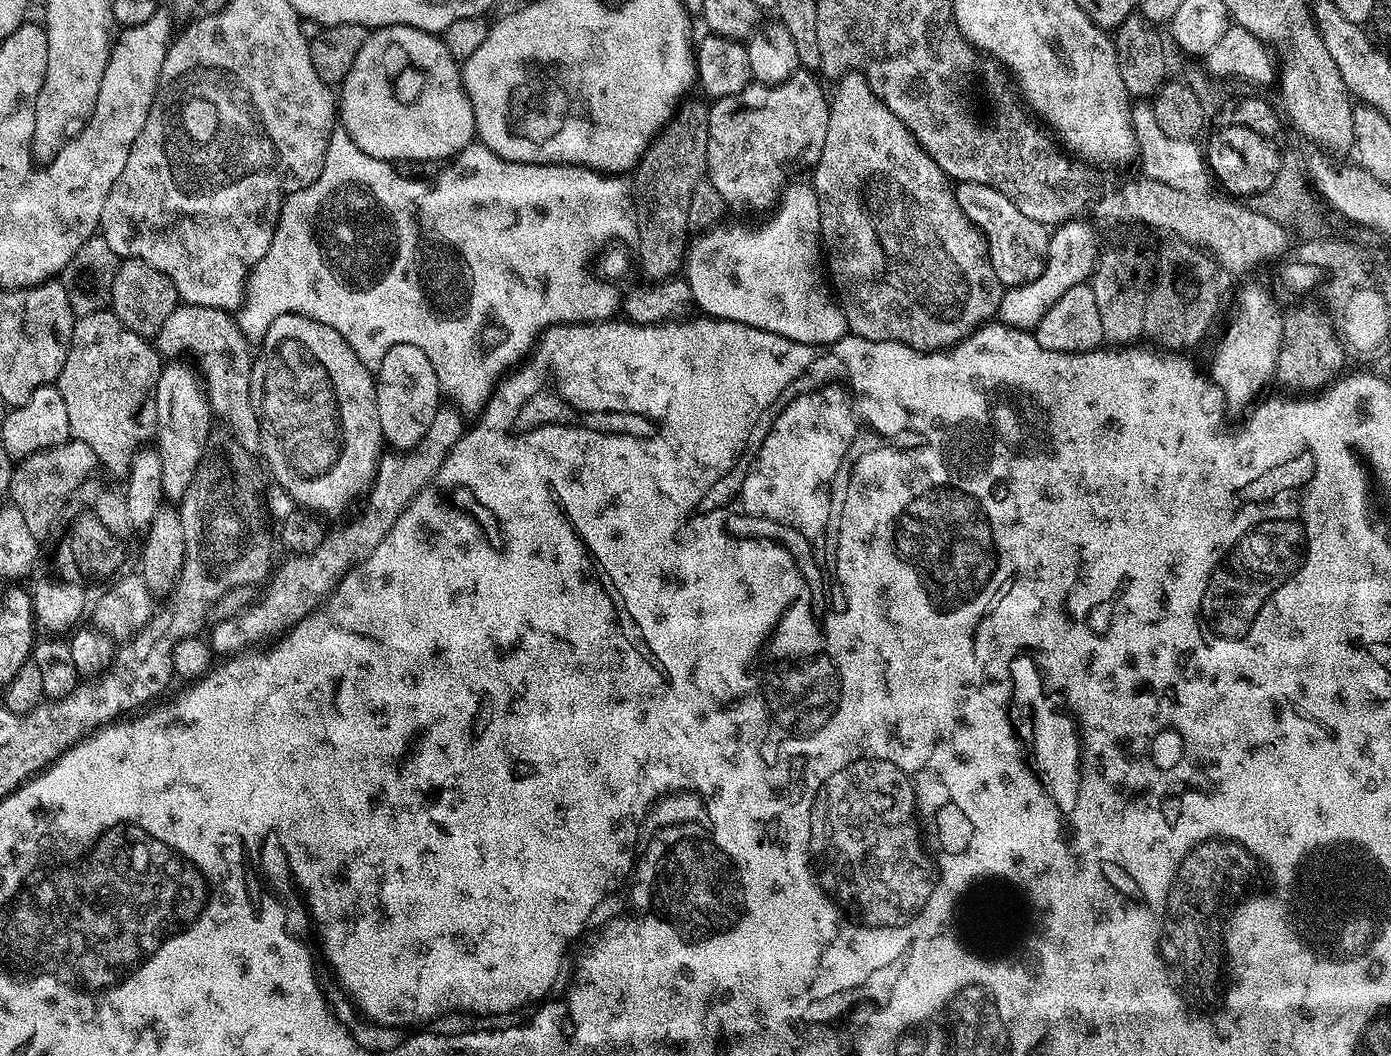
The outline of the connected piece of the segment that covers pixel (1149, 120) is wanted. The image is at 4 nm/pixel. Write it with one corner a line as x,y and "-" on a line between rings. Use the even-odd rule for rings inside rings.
1136,102
1131,105
1130,117
1138,161
1144,167
1143,175
1154,182
1166,182
1166,186
1174,186
1174,190
1182,190
1195,196
1205,195
1209,191
1210,173
1205,153
1192,138
1179,140
1168,136
1162,126
1158,126
1158,118
1154,114
1151,103

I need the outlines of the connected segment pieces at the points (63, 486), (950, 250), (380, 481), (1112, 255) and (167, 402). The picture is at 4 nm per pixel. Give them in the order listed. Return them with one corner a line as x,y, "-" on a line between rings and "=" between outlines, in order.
69,438
64,444
30,454
13,467
8,496
11,503
22,510
26,527
38,542
49,539
62,509
67,505
68,497
95,473
92,471
96,468
96,460
98,464
97,449
86,446
86,442
81,440
=
866,87
861,89
862,98
833,97
828,106
828,121
826,122
826,142
822,146
822,154
814,165
810,183
818,198
820,211
820,239
822,252
826,257
826,276
830,281
831,291
844,311
848,323
848,332
874,342
898,342
905,344
915,352
939,352
953,348
959,340
964,340
971,332
976,331
981,324
991,321
1000,311
1000,299
1004,297
1004,288
994,274
992,265
988,263
987,255
976,245
977,233
970,229
967,218
956,205
949,177
934,163
909,136
904,124
884,107
876,95
=
441,406
438,409
433,425
415,448
408,451
388,450
381,455
376,464
376,476
373,477
372,486
363,501
364,509
353,520
346,521
337,532
329,531
317,549
289,555
289,560
269,575
252,605
236,617
217,620
211,625
210,643
215,653
235,654
252,650
279,637
293,628
299,620
305,620
311,612
316,611
331,596
340,579
349,570
374,554
382,538
390,534
413,498
436,479
450,450
454,450
457,442
464,437
465,417
455,407
452,408
=
1116,244
1113,248
1105,247
1096,260
1096,268
1092,271
1090,283
1094,290
1094,299
1098,306
1098,314
1102,314
1102,334
1105,341
1112,346
1128,346
1144,336
1144,319
1146,318
1146,302
1150,281
1154,275
1150,260
1136,248
1128,244
=
168,362
160,369
156,387
156,431
154,444
162,458
162,486
167,499
179,502
198,470
208,435
214,431
214,415
201,373
188,364

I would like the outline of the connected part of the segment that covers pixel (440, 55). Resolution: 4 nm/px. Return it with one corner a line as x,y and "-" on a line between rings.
401,24
369,31
366,42
362,42
362,50
358,50
358,58
354,58
354,66
350,66
350,74
346,74
343,84
339,85
338,120
342,125
342,130
350,134
350,138
354,138
354,146
358,146
362,154
370,154
370,158
389,162
400,162
396,160
444,160
443,162
448,162
459,156
461,150
473,143
476,136
474,110
470,106
470,98
464,89
461,65
452,57
450,50
446,50
443,39
439,35

